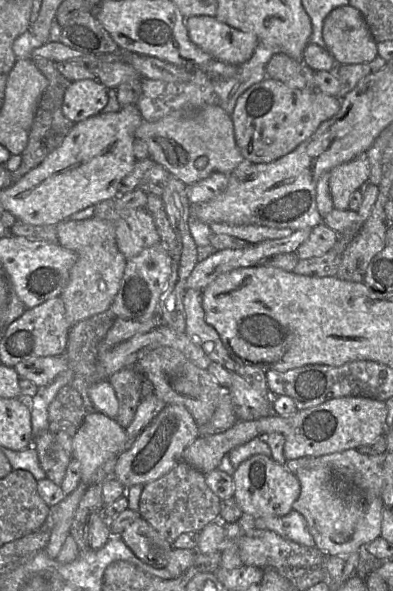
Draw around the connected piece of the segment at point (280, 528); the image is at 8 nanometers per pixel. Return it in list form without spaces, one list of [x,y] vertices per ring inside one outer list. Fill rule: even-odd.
[[[294,509],[282,517],[257,518],[255,528],[274,531],[281,537],[303,546],[316,547],[305,518]]]

